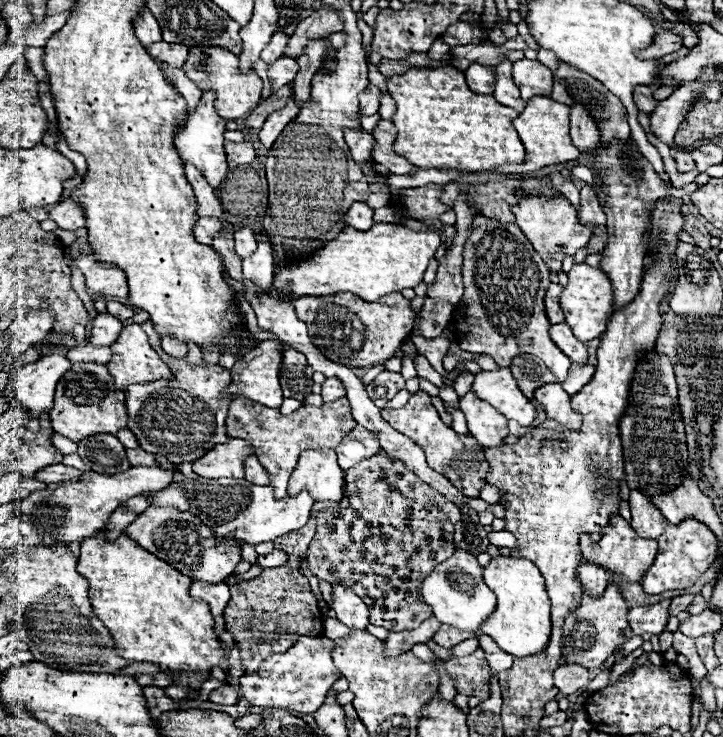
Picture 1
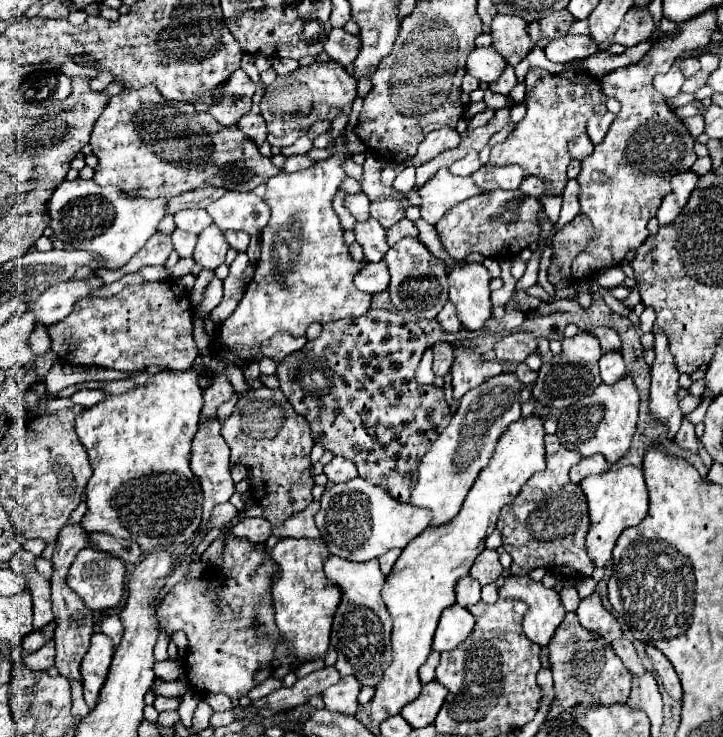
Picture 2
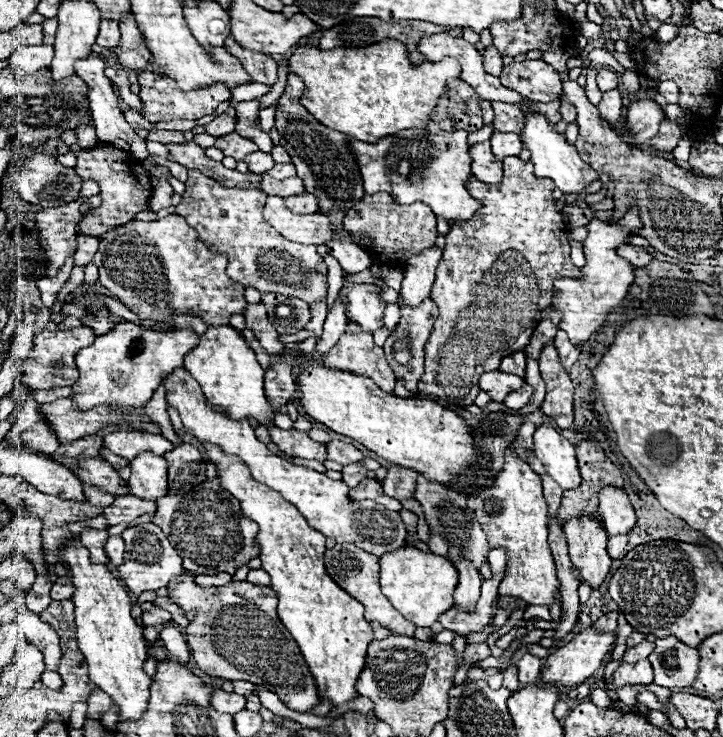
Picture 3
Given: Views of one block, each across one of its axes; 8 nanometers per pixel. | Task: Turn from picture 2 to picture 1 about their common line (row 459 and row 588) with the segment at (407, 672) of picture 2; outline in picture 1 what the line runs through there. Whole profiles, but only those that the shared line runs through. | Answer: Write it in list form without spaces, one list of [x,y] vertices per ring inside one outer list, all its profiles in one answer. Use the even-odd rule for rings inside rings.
[[[498,556],[484,566],[484,582],[492,588],[492,592],[496,592],[498,606],[492,620],[484,622],[482,632],[512,656],[524,658],[540,654],[550,640],[550,600],[540,570],[524,558]]]

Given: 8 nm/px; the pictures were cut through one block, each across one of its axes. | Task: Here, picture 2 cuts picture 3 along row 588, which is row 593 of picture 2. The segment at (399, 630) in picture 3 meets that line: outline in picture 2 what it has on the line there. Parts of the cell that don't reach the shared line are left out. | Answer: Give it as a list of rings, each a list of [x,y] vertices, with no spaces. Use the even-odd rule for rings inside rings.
[[[330,556],[324,564],[324,572],[330,582],[342,588],[342,602],[334,616],[330,642],[338,652],[336,668],[342,676],[356,676],[364,686],[378,686],[384,670],[392,664],[392,618],[382,602],[380,590],[386,576],[382,574],[378,560],[368,562],[348,562],[338,556]]]

